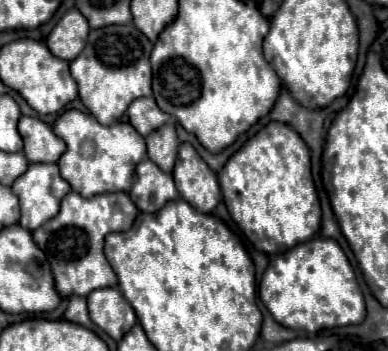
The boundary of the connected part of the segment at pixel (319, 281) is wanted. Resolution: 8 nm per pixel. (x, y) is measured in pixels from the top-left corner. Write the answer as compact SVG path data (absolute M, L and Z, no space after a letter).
M315 236L275 256L261 278L259 296L271 316L293 330L317 332L321 328L359 324L365 318L365 302L355 272L333 238Z

